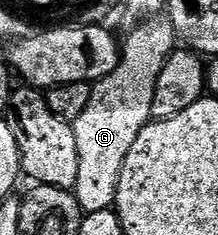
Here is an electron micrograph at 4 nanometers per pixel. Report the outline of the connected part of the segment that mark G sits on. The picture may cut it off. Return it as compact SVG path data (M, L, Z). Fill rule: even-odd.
M153 17L133 28L136 29L124 40L118 66L93 85L90 106L72 124L79 152L78 182L74 191L85 213L110 210L115 205L126 156L152 118L158 75L178 46L176 31L167 17Z

